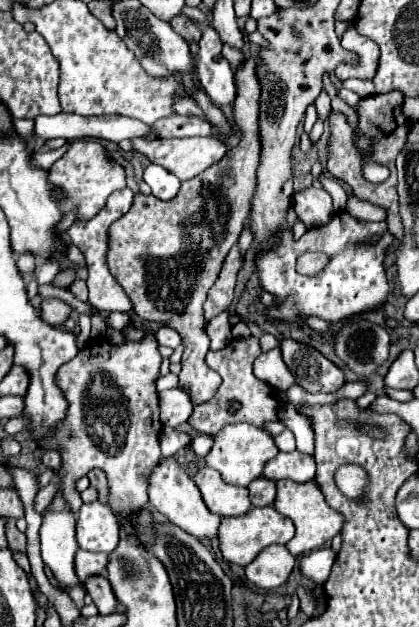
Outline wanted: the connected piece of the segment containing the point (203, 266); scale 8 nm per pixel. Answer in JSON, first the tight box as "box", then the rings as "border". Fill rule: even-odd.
{"box":[108,57,260,405],"border":[[[246,57],[240,67],[234,73],[236,77],[236,99],[232,101],[234,109],[234,123],[242,131],[242,139],[236,145],[236,155],[226,155],[220,163],[206,169],[202,175],[184,181],[180,187],[180,193],[170,199],[162,201],[154,195],[138,193],[134,195],[134,203],[130,211],[120,217],[110,227],[110,241],[108,241],[108,267],[112,277],[122,285],[122,289],[128,293],[128,299],[132,301],[132,311],[144,319],[144,321],[158,321],[162,325],[170,325],[182,335],[182,341],[186,345],[186,351],[182,355],[182,371],[178,373],[178,389],[184,389],[190,393],[190,401],[194,405],[202,405],[210,401],[220,387],[220,377],[204,363],[204,357],[208,353],[210,339],[204,331],[206,319],[204,319],[204,299],[208,289],[214,285],[222,263],[230,251],[230,247],[240,237],[240,231],[244,229],[244,223],[250,213],[252,205],[252,191],[256,191],[256,169],[260,165],[260,81],[256,77],[256,63],[252,57]]]}

